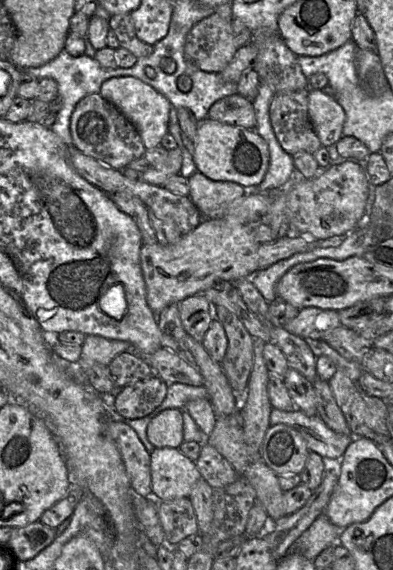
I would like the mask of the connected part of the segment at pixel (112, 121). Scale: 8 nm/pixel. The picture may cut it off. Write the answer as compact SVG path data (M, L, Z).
M100 94L86 95L75 106L70 118L72 145L84 155L117 170L143 157L146 148L132 123Z

